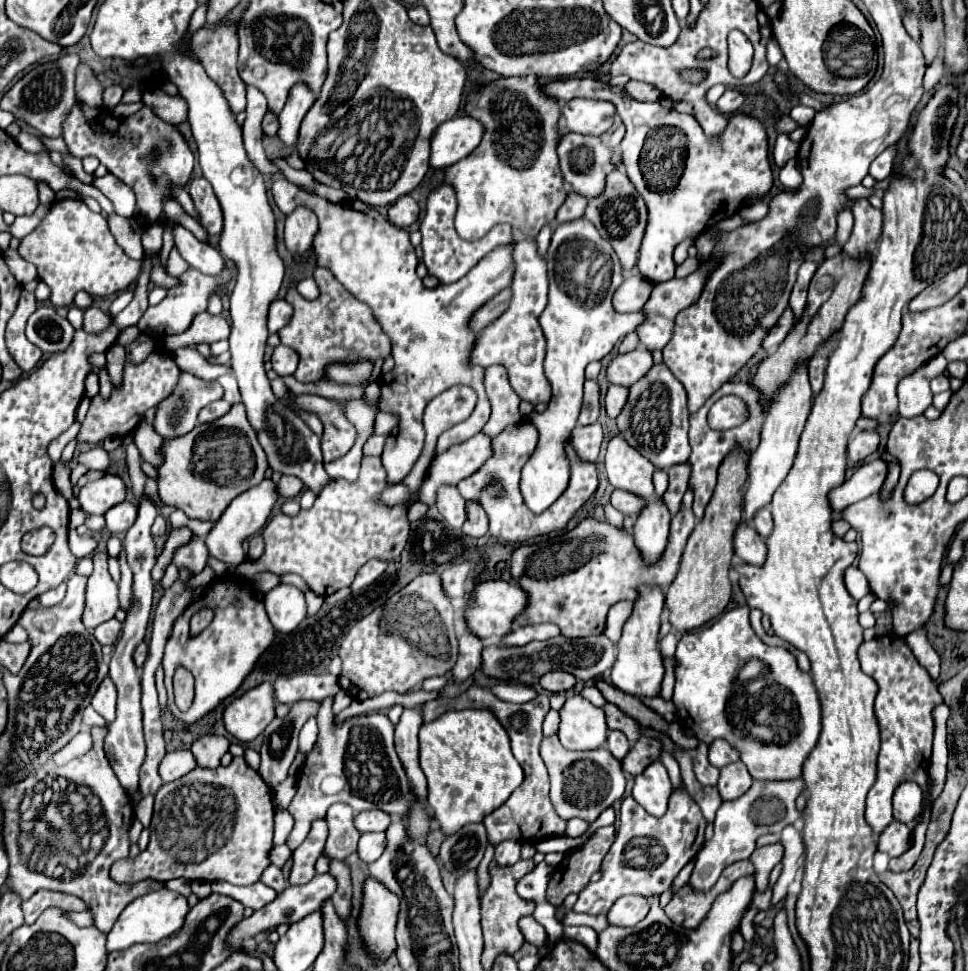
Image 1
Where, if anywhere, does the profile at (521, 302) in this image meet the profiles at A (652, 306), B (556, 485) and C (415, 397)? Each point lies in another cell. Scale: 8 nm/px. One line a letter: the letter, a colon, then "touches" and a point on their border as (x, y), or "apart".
A: apart
B: touches (543, 333)
C: touches (469, 355)

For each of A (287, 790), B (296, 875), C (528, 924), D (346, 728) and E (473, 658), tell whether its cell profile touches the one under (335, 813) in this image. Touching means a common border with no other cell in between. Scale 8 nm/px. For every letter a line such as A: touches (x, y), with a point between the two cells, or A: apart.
A: apart
B: touches (327, 835)
C: apart
D: touches (340, 802)
E: apart

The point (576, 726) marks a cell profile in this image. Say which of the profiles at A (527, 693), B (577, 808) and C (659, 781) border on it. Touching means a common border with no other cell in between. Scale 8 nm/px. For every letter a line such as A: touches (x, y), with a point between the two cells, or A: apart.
A: apart
B: touches (576, 750)
C: apart

